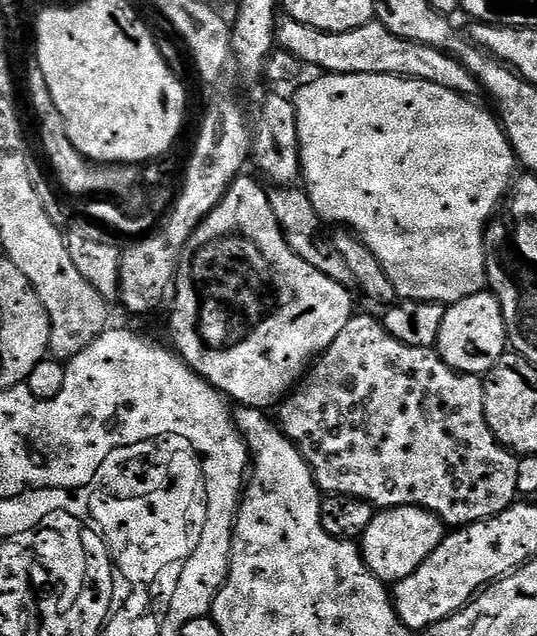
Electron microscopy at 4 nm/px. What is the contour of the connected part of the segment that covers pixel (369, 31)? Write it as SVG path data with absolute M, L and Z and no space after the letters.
M286 17L278 24L276 43L279 48L296 57L307 68L319 67L319 72L335 75L400 75L403 79L419 79L432 81L432 85L441 85L443 89L452 89L452 93L460 93L466 99L474 99L480 91L480 84L458 59L437 51L416 41L408 41L404 37L396 37L377 21L360 25L360 29L352 29L348 33L328 33L320 29L312 29L295 19Z

